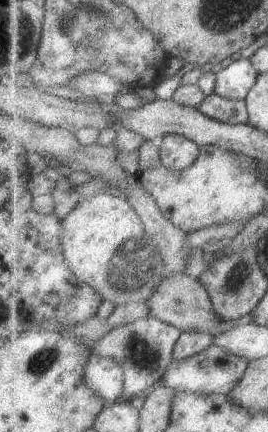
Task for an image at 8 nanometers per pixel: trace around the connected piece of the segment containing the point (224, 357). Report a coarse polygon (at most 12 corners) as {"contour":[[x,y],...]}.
{"contour":[[218,345],[175,361],[164,386],[225,394],[251,361]]}

